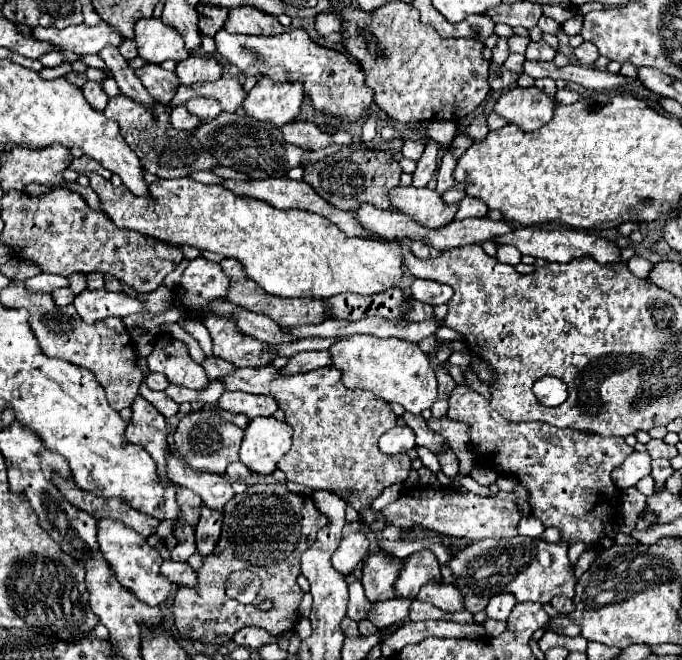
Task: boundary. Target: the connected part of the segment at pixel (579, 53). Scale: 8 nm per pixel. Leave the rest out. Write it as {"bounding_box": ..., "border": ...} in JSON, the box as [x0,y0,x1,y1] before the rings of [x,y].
{"bounding_box":[575,41,599,67],"border":[[[583,41],[583,43],[575,49],[575,57],[577,57],[577,61],[579,61],[581,65],[591,67],[591,65],[595,63],[595,59],[599,57],[595,43],[591,43],[591,41]]]}

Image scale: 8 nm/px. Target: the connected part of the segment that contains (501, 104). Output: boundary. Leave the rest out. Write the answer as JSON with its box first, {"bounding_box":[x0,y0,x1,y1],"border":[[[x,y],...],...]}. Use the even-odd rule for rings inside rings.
{"bounding_box":[493,87,555,131],"border":[[[513,87],[493,105],[493,111],[523,131],[537,131],[553,117],[555,101],[537,87]]]}

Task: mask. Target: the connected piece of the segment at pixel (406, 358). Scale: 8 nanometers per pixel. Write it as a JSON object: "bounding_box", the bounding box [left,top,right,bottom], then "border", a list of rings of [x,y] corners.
{"bounding_box":[329,335,437,415],"border":[[[351,335],[351,337],[341,337],[337,339],[331,349],[329,349],[333,367],[337,367],[341,371],[341,381],[343,385],[347,385],[349,389],[367,389],[373,395],[377,395],[383,401],[393,401],[403,405],[405,411],[419,415],[421,411],[429,409],[437,397],[437,379],[435,379],[435,371],[429,369],[429,357],[419,349],[417,343],[409,343],[403,339],[395,339],[395,337],[387,337],[387,339],[379,339],[375,335]]]}

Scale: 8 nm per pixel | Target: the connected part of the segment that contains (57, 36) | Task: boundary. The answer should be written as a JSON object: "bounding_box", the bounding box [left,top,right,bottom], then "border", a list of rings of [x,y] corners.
{"bounding_box":[31,23,123,55],"border":[[[99,23],[95,27],[87,25],[77,25],[77,27],[65,27],[65,29],[55,29],[55,27],[33,27],[31,29],[35,37],[41,41],[51,43],[53,47],[83,55],[83,53],[99,53],[105,45],[119,45],[123,37],[117,33],[107,23]]]}

